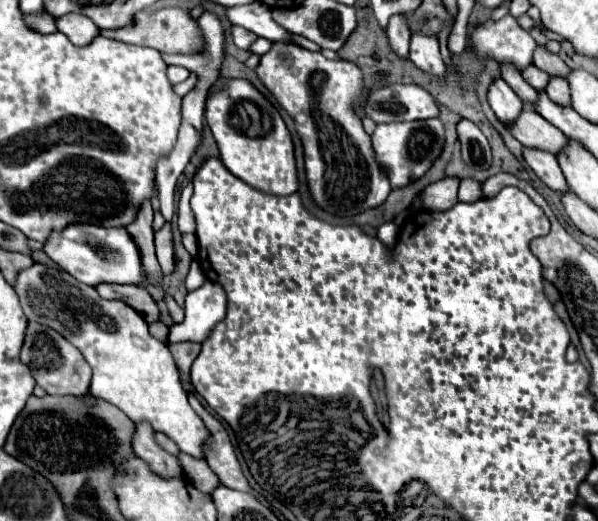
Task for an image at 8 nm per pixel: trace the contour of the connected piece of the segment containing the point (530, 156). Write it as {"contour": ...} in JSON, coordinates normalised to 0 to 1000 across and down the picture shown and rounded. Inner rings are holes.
{"contour":[[[875,286],[875,305],[881,317],[895,328],[895,336],[925,367],[941,367],[952,363],[945,351],[945,340],[935,324],[935,313],[928,298],[905,290],[905,286]]]}

